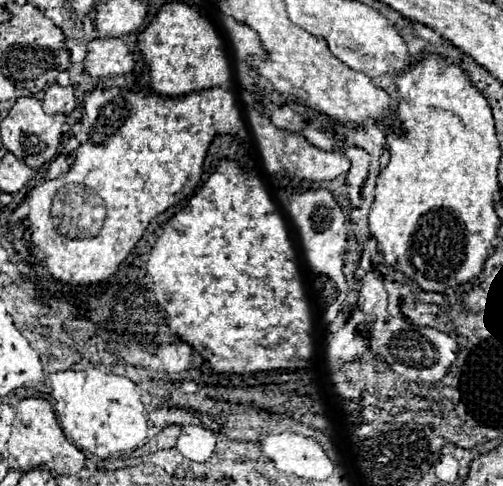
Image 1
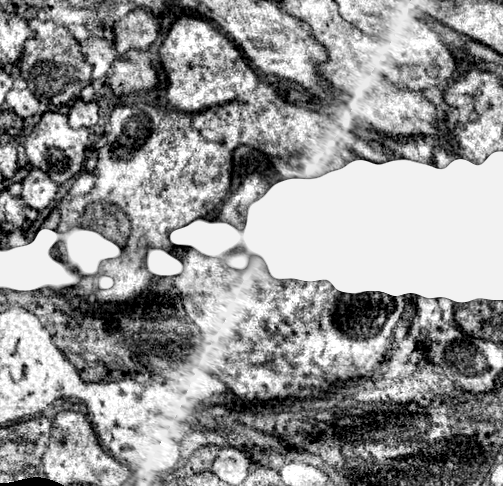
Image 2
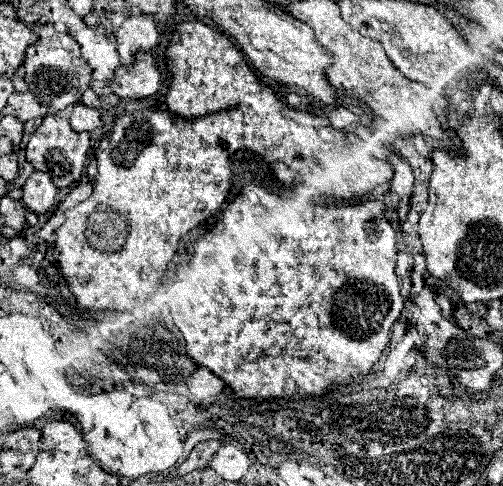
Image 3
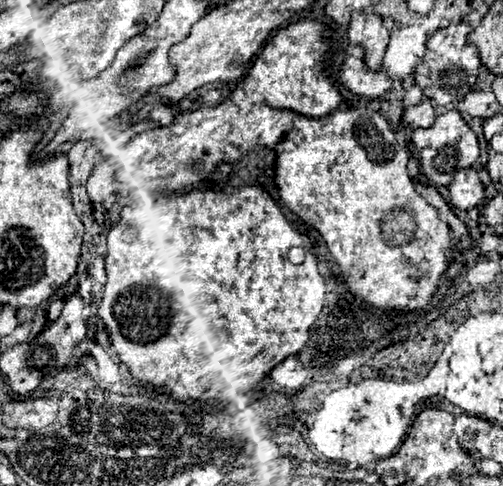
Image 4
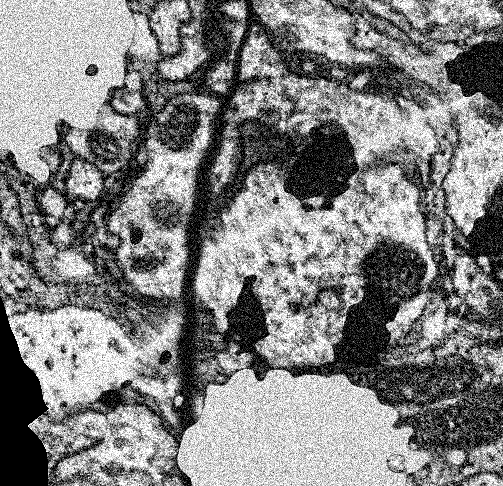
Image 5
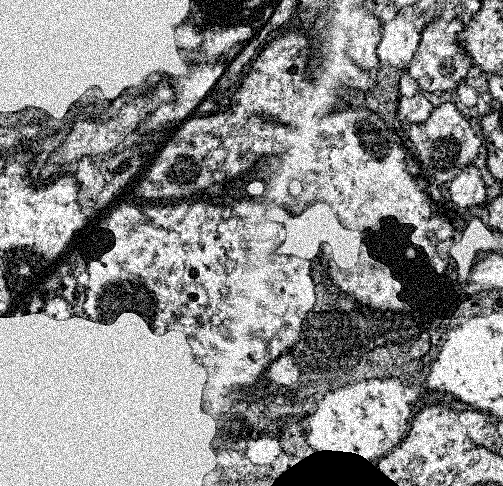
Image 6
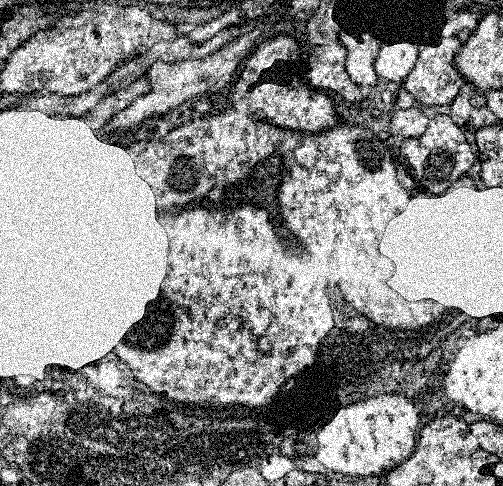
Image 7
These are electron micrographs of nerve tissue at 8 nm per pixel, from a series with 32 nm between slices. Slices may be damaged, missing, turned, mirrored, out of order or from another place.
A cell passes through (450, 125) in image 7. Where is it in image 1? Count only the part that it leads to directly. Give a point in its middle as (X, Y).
(26, 132)

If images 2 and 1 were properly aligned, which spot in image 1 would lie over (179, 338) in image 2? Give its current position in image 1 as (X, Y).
(146, 325)

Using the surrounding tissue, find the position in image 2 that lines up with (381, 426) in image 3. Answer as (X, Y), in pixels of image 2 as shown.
(382, 430)

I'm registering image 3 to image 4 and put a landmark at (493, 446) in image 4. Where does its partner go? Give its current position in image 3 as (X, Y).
(0, 458)

